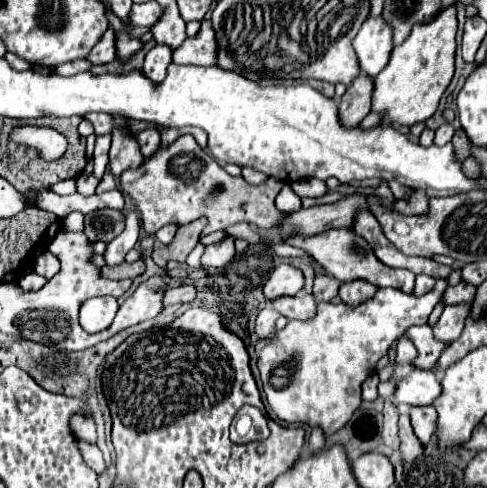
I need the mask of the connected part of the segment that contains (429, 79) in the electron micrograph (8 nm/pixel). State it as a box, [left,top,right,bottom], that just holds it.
[373,4,457,126]

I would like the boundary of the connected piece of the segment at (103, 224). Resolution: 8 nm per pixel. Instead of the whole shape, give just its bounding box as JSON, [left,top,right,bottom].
[83,210,125,242]

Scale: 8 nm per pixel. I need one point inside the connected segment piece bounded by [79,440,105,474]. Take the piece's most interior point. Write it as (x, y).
(92, 454)

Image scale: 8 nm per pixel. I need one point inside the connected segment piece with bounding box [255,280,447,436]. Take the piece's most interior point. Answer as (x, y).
(311, 372)

